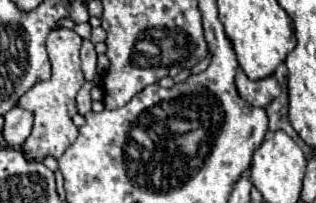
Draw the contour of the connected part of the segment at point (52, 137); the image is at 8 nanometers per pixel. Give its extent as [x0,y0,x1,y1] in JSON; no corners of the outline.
[18,28,82,160]

